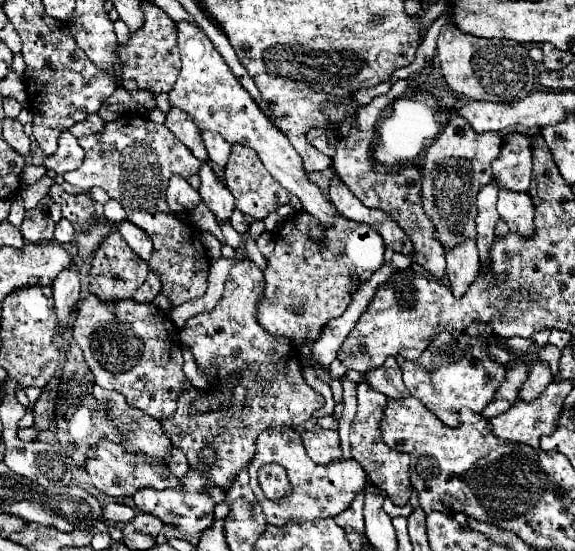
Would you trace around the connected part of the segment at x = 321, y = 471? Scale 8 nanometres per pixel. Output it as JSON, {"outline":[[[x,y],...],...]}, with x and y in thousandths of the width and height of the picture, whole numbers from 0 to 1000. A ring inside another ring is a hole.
{"outline":[[[475,773],[475,777],[468,777],[468,780],[461,780],[457,788],[447,791],[443,809],[447,809],[447,817],[443,817],[443,828],[433,842],[433,868],[437,868],[437,889],[457,918],[464,951],[492,955],[510,940],[520,940],[520,944],[527,944],[527,940],[530,944],[579,940],[579,936],[593,933],[597,926],[603,926],[610,918],[610,911],[617,907],[617,900],[638,882],[638,860],[617,835],[583,835],[583,838],[572,838],[569,846],[548,842],[534,828],[527,802],[523,802],[523,791],[513,777]],[[464,838],[489,842],[499,853],[499,864],[503,864],[503,875],[506,875],[506,897],[489,911],[464,907],[457,889],[450,886],[447,857]]]}

